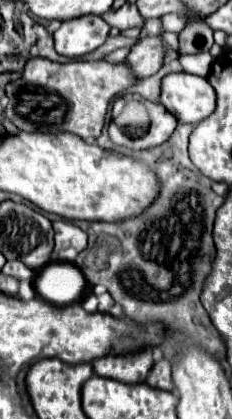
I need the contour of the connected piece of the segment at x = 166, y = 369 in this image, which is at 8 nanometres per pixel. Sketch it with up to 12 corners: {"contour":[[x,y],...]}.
{"contour":[[161,359],[147,383],[155,389],[175,391],[171,361]]}

